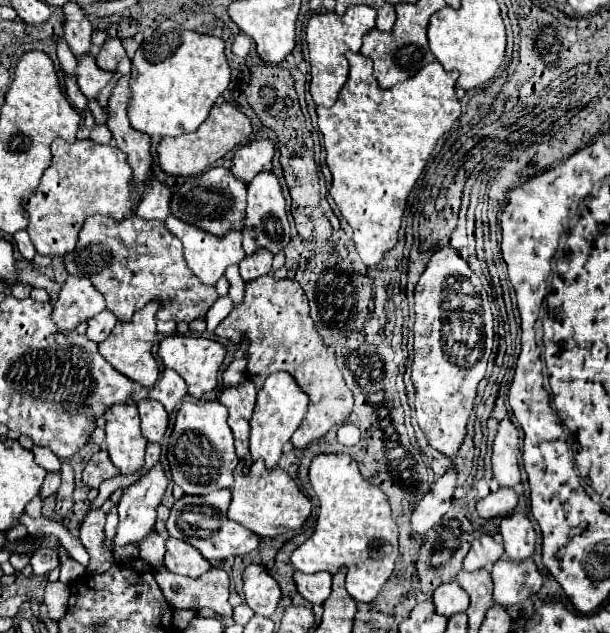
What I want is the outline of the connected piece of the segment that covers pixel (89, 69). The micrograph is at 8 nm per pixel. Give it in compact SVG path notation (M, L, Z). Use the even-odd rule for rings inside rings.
M84 54L82 58L76 58L76 62L78 62L76 80L78 80L80 92L86 98L96 98L98 90L102 90L102 86L106 86L106 82L110 82L112 72L98 70L92 54Z

